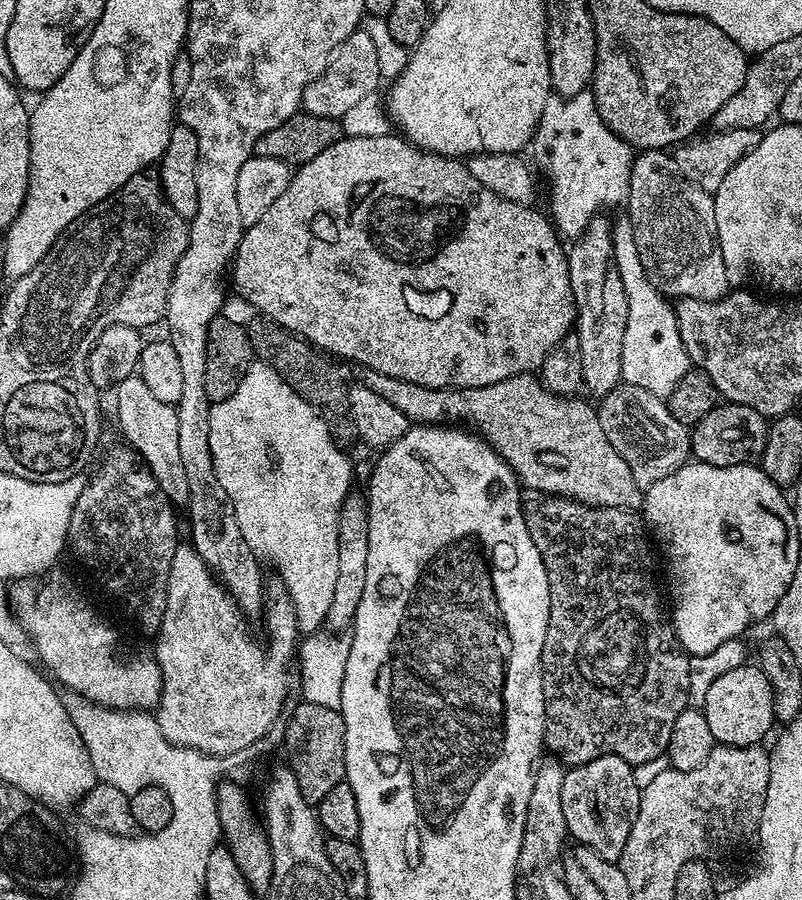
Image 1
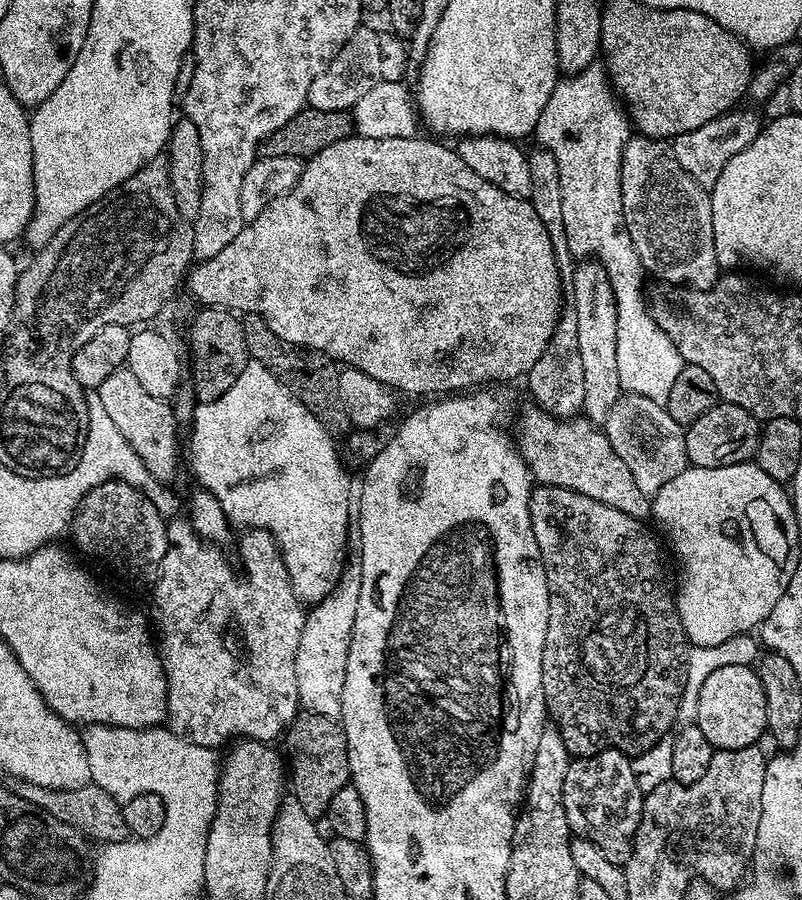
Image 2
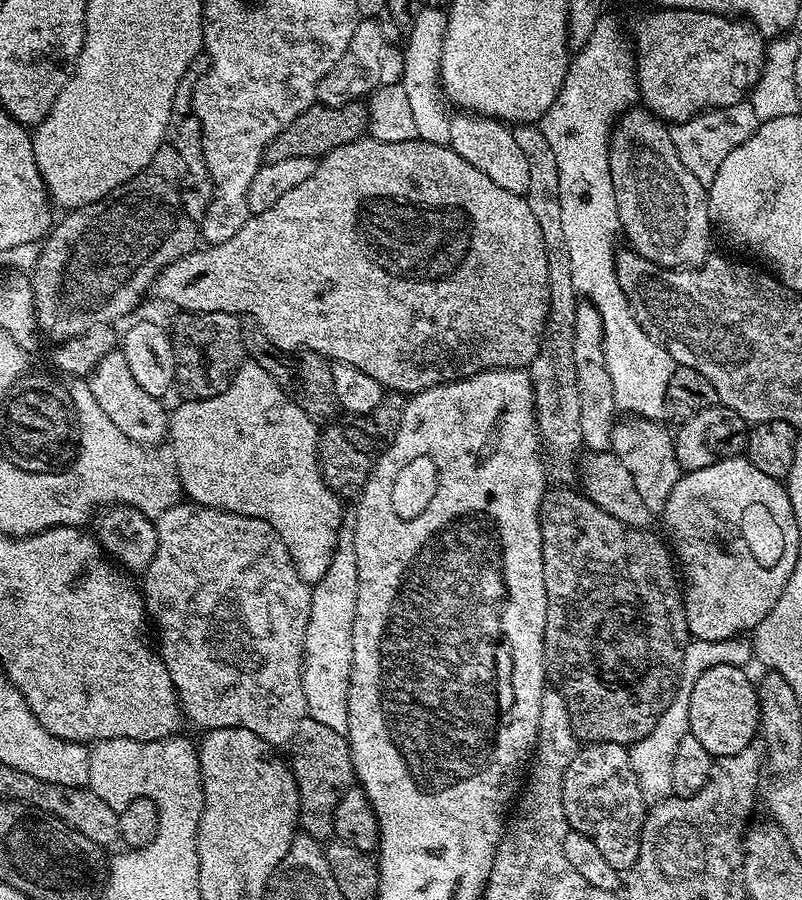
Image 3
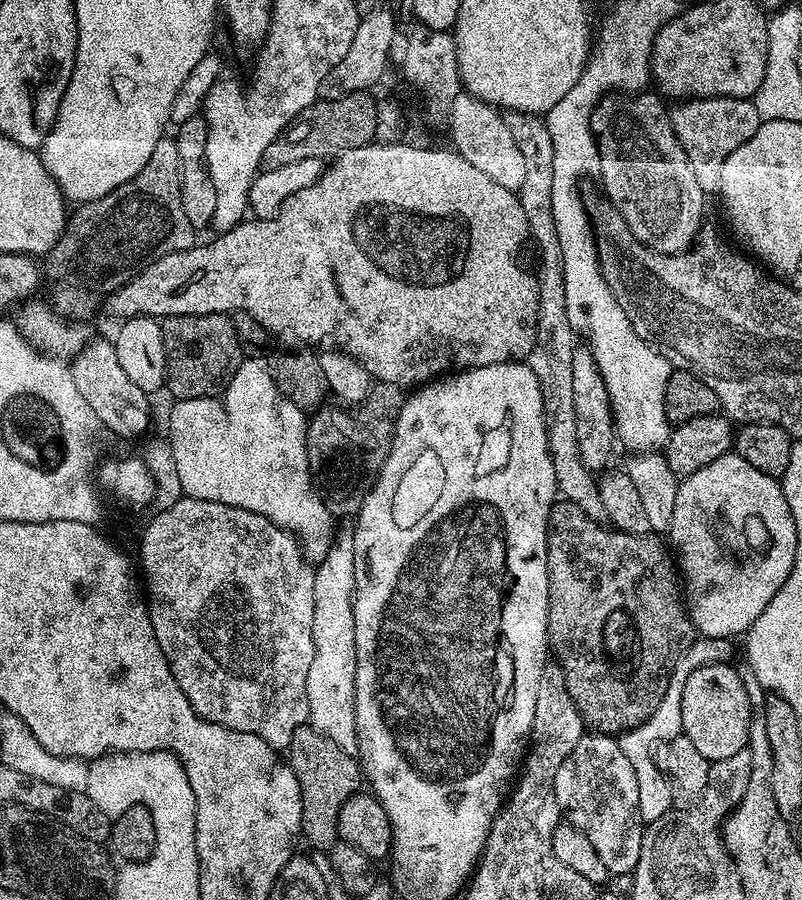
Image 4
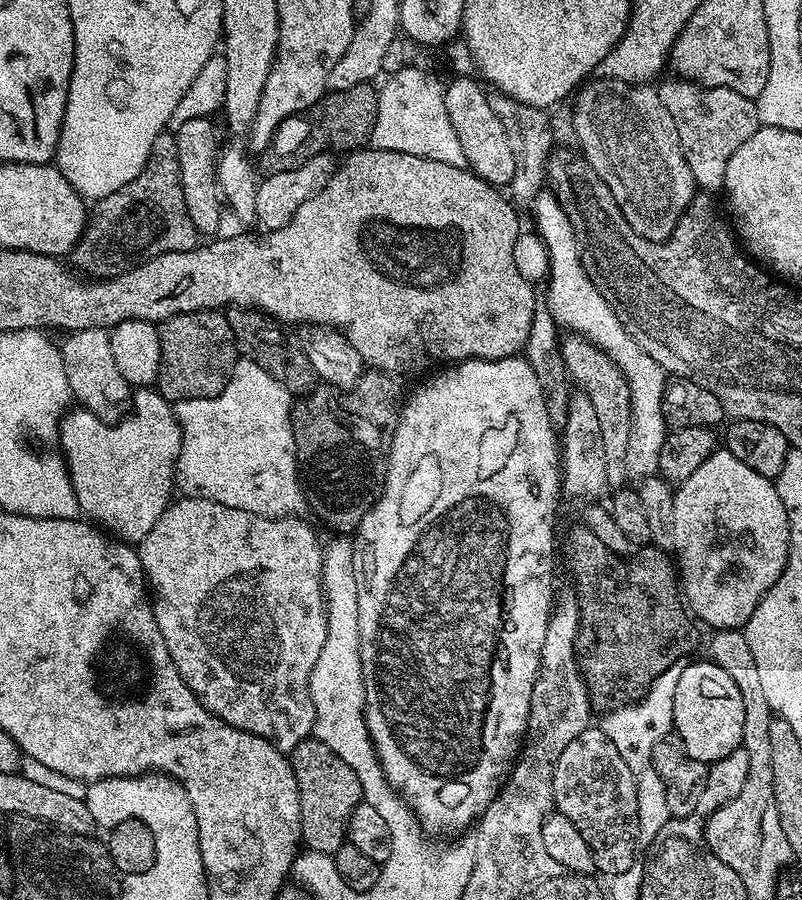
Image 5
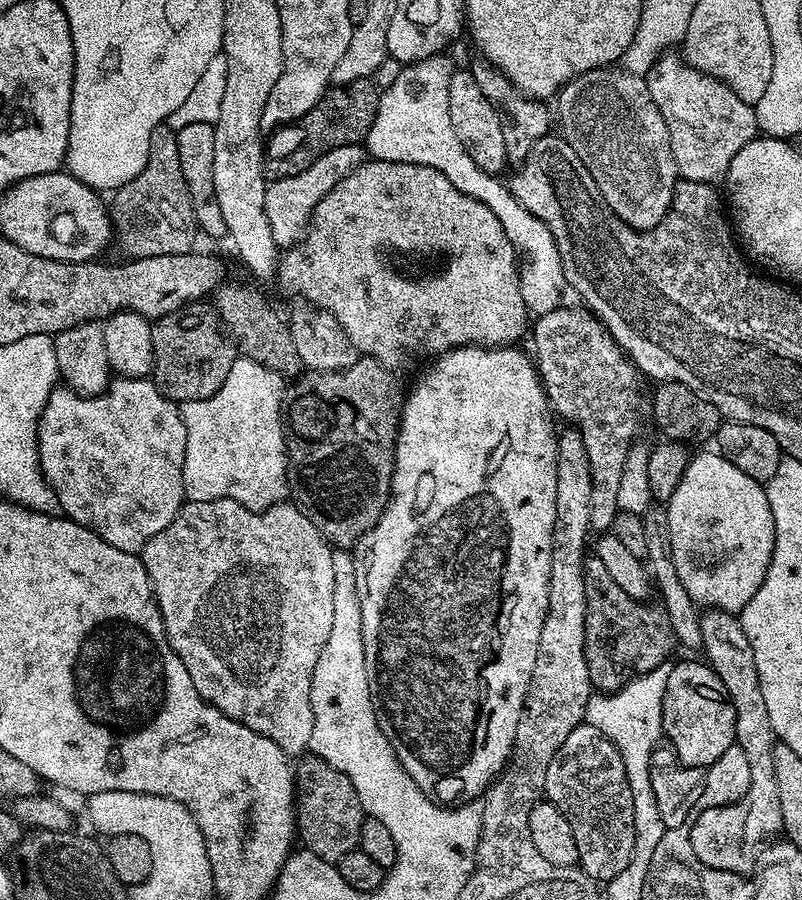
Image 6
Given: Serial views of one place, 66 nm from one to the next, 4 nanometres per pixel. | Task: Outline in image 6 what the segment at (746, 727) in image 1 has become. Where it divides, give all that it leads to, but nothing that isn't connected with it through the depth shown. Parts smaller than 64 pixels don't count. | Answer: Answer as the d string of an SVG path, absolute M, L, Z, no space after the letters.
M675 661L662 699L662 726L663 735L672 743L672 748L680 759L677 761L683 767L707 770L736 743L735 710L722 679L718 678L718 674L707 663L699 662Z

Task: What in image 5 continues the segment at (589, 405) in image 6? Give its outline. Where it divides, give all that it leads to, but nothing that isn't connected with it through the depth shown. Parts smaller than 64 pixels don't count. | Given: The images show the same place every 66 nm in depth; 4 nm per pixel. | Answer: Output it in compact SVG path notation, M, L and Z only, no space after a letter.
M568 334L559 341L562 372L569 381L577 384L579 391L594 406L600 429L604 435L604 447L609 453L619 453L628 443L628 419L630 418L630 390L626 378L614 361L585 336Z

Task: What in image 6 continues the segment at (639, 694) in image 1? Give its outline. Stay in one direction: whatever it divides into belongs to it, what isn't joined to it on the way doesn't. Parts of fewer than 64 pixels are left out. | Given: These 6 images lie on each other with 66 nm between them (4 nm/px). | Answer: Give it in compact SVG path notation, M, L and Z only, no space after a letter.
M595 558L585 559L584 577L586 578L586 642L584 653L586 654L586 666L590 670L592 687L597 693L611 694L619 688L624 688L631 680L636 680L647 672L654 670L672 655L674 649L674 637L672 626L663 607L652 605L652 602L641 602L630 598L614 578L610 578L606 566Z

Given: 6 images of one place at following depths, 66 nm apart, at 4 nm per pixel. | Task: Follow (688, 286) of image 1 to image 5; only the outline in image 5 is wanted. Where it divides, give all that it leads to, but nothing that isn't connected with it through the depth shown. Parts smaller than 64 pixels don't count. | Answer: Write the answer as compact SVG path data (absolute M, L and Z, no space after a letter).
M599 79L585 83L574 96L576 105L570 111L570 128L574 136L576 132L579 151L594 174L606 182L614 202L618 202L618 210L622 210L632 229L647 240L665 240L698 192L696 179L690 174L690 166L686 166L678 142L678 126L674 126L670 110L662 106L660 93L651 83L627 84L621 80Z

